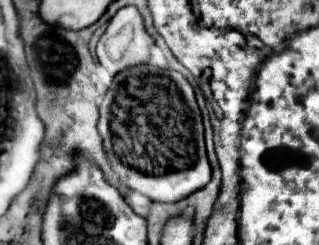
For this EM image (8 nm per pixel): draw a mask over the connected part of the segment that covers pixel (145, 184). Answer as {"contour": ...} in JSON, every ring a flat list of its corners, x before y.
{"contour":[[139,64,115,74,101,102,99,132,121,182,153,202,175,202,211,180,201,110,181,72]]}

